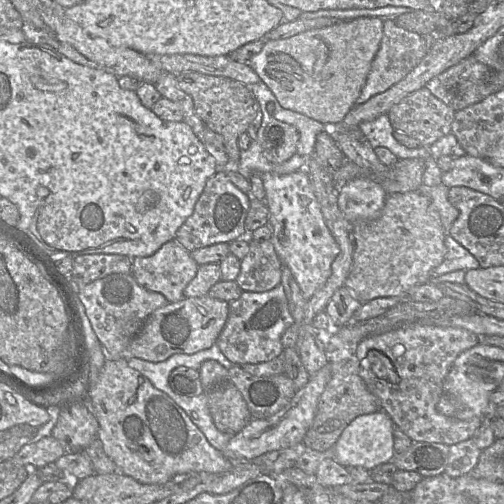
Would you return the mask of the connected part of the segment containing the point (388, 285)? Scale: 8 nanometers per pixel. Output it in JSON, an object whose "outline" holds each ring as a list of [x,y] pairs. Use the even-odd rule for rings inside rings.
{"outline":[[[421,191],[388,195],[381,216],[373,221],[353,223],[352,236],[353,263],[345,286],[362,302],[381,297],[407,297],[412,288],[427,283],[433,277],[434,269],[443,262],[447,253],[447,235],[440,216],[429,198]]]}

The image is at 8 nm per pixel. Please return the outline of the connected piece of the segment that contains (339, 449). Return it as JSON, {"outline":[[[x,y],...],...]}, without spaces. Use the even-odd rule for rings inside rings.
{"outline":[[[383,409],[356,417],[345,427],[333,446],[333,459],[345,467],[358,466],[368,471],[391,462],[394,456],[393,425],[393,420]]]}

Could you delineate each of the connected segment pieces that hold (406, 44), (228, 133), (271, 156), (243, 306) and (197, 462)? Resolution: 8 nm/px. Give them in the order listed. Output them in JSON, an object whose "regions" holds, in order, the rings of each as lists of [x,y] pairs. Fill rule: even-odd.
{"regions":[[[[392,18],[385,19],[379,50],[372,61],[366,83],[355,105],[363,104],[402,80],[427,55],[429,50],[423,35],[400,27]]],[[[195,71],[181,72],[176,78],[178,86],[192,97],[197,115],[212,131],[222,136],[229,161],[232,167],[236,167],[241,156],[238,137],[247,132],[256,115],[255,96],[250,87],[231,78]]],[[[273,119],[265,129],[263,155],[272,163],[283,163],[297,153],[300,135],[285,122]]],[[[281,284],[265,292],[243,291],[241,296],[229,303],[229,315],[216,343],[225,357],[236,365],[268,362],[280,356],[283,351],[281,342],[284,331],[294,323],[289,311],[288,301]]],[[[126,358],[106,360],[95,384],[84,401],[98,421],[98,438],[104,452],[115,463],[120,473],[142,484],[165,484],[175,477],[198,473],[229,471],[234,462],[214,448],[186,412],[168,395],[158,390],[140,372],[131,368]]]]}

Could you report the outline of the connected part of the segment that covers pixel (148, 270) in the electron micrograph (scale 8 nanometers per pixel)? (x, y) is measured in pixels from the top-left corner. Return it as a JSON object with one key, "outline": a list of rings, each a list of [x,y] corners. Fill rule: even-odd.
{"outline":[[[173,239],[150,256],[134,257],[131,274],[139,285],[161,293],[172,303],[184,298],[184,290],[198,267],[191,253]]]}

